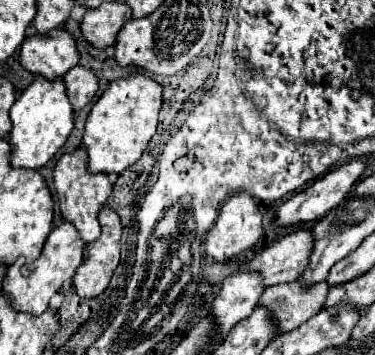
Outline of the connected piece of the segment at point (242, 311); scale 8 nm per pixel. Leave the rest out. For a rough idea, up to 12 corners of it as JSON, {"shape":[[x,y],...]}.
{"shape":[[259,271],[223,281],[211,315],[225,337],[253,313],[265,285]]}

